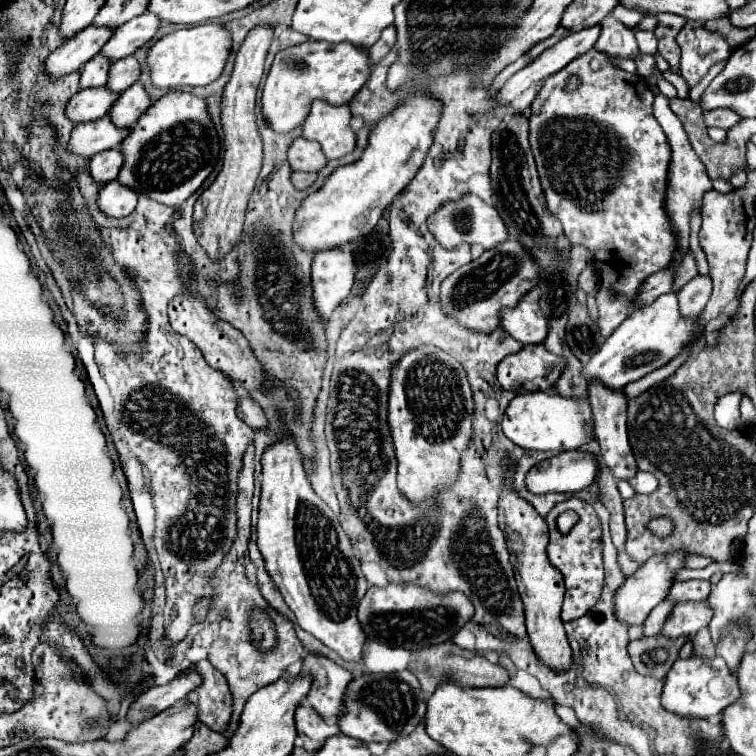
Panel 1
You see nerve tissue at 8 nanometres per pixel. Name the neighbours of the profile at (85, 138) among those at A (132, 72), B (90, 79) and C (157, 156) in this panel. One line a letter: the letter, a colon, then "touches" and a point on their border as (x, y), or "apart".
A: apart
B: apart
C: touches (124, 138)

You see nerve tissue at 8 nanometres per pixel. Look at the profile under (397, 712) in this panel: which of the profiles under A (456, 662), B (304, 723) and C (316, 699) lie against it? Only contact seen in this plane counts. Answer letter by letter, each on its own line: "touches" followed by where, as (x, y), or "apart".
A: touches (418, 681)
B: touches (337, 725)
C: touches (343, 697)

